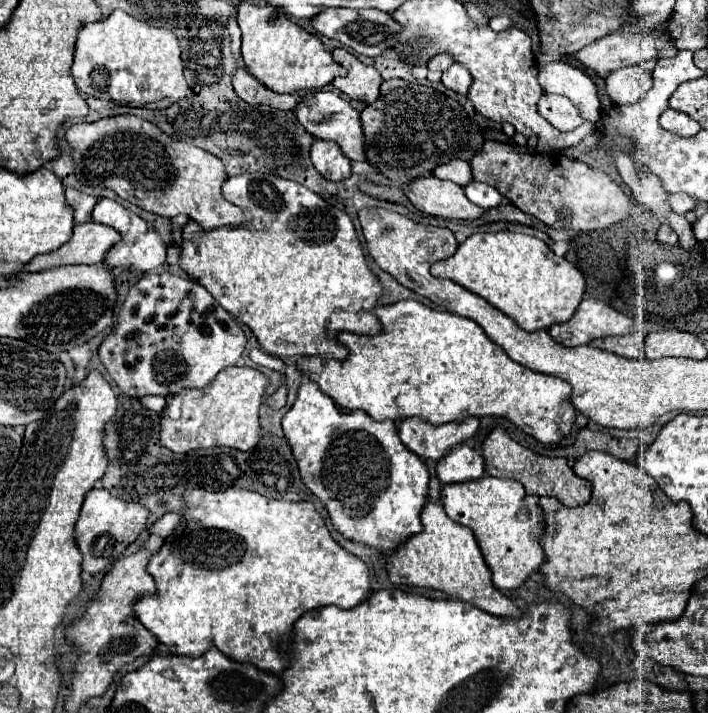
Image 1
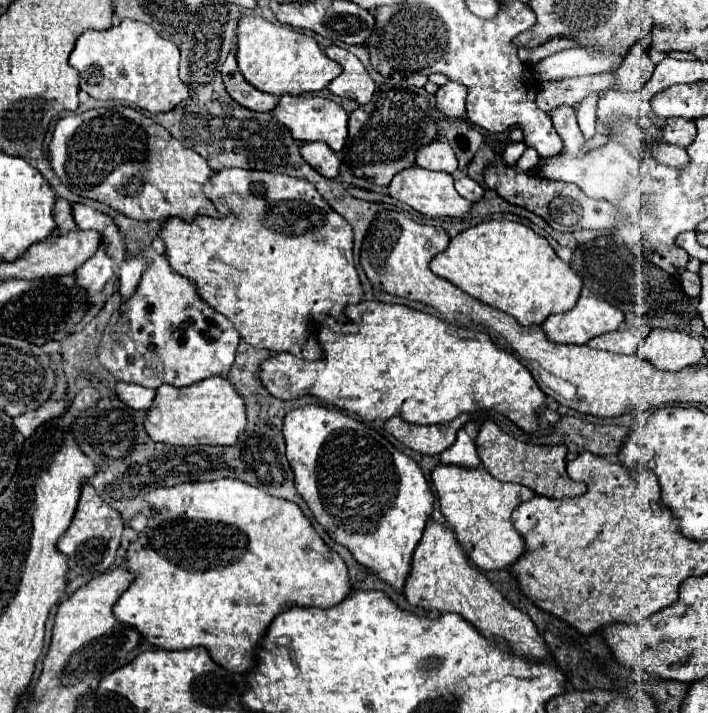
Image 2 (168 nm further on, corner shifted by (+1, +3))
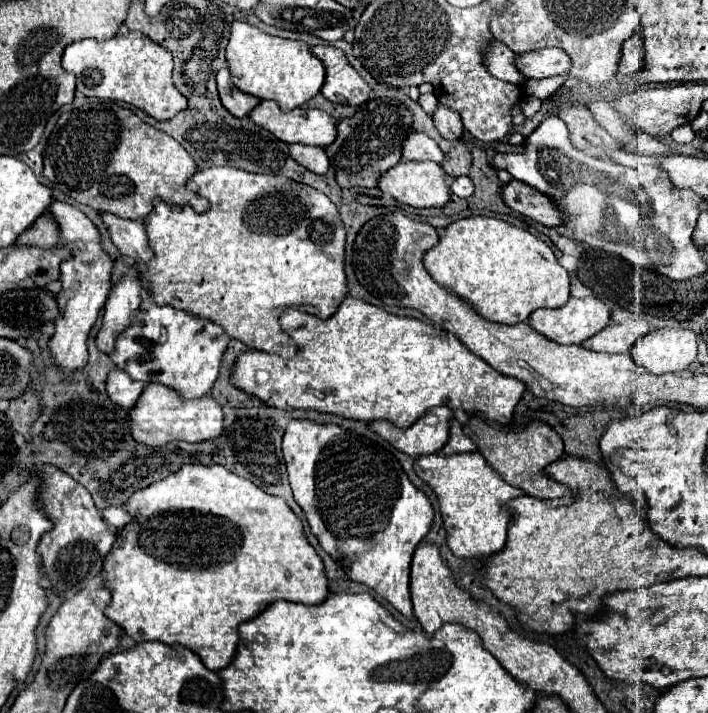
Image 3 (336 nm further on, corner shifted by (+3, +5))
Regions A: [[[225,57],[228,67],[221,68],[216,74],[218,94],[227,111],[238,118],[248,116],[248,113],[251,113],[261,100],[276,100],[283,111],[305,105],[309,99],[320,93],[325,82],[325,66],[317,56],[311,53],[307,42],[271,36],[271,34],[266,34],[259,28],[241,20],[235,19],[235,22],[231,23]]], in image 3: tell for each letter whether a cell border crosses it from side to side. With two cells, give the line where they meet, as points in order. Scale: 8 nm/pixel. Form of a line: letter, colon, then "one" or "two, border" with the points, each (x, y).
A: two, border (228, 67), (231, 80), (241, 90), (261, 99)

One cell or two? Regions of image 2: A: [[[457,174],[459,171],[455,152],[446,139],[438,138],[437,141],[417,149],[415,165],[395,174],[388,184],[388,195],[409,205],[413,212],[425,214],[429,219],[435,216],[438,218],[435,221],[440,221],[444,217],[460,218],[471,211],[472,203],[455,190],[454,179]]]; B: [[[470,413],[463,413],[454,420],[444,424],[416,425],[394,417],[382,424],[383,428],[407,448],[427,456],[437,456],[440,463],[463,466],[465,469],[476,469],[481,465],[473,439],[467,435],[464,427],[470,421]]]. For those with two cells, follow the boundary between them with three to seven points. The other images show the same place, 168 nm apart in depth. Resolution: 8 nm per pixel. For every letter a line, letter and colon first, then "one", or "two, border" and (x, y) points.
A: two, border (415, 165), (426, 169), (446, 171), (454, 176)
B: two, border (463, 428), (457, 432), (452, 443), (437, 456)

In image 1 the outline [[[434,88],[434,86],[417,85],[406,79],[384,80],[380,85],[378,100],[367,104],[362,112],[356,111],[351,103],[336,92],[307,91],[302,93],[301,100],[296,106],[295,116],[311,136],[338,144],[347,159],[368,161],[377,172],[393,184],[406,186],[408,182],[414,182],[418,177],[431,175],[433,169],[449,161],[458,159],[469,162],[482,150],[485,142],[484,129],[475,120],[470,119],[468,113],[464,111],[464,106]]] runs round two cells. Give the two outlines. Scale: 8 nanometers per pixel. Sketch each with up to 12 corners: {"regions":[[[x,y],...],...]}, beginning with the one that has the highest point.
{"regions":[[[384,80],[360,112],[367,161],[406,186],[482,150],[456,99]],[[336,92],[302,93],[295,116],[318,140],[366,162],[360,112]]]}

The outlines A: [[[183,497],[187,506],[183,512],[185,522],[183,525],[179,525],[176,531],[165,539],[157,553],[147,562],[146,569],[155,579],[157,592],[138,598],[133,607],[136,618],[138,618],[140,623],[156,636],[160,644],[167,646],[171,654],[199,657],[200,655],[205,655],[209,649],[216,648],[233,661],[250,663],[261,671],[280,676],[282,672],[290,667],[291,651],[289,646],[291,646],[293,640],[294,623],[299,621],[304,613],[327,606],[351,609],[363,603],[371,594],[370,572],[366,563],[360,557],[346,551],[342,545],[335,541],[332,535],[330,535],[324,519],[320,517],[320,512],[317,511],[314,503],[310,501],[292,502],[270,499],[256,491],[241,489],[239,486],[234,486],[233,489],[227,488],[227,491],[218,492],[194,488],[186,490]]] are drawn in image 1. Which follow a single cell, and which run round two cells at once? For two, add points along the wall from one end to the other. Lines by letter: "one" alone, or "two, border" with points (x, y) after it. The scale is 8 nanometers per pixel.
A: one

